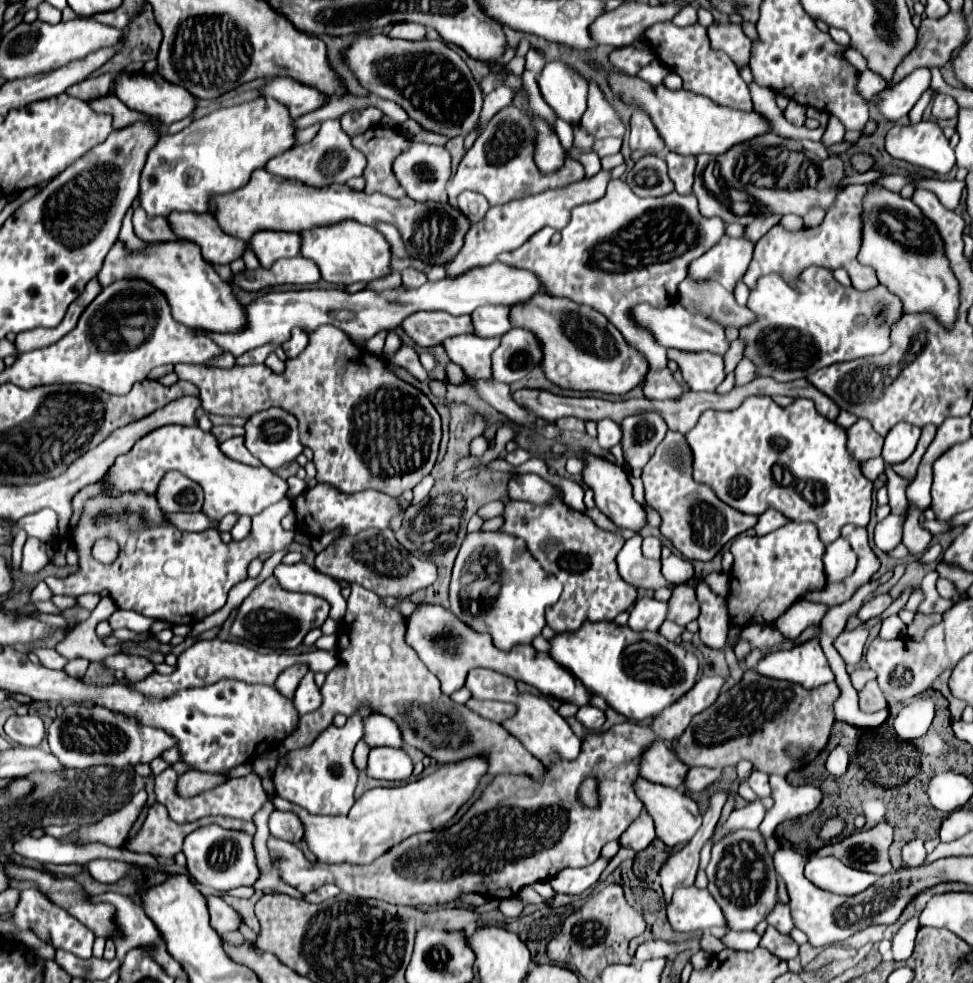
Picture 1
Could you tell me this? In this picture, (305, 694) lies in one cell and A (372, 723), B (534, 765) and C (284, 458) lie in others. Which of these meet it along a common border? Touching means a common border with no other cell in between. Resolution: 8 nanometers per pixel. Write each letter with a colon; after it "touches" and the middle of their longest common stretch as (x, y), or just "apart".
A: apart
B: touches (316, 708)
C: apart

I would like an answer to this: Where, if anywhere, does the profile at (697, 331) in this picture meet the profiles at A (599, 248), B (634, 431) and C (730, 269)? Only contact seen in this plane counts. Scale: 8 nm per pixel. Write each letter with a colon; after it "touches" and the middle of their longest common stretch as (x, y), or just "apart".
A: touches (645, 327)
B: apart
C: apart

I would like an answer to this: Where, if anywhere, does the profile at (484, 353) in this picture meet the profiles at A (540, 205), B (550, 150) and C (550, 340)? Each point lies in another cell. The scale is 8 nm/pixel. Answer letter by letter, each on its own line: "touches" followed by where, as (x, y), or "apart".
A: apart
B: apart
C: apart

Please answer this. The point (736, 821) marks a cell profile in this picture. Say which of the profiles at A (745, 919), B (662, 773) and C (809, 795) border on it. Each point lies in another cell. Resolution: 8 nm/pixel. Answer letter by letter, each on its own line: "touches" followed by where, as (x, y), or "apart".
A: touches (733, 831)
B: apart
C: touches (762, 820)

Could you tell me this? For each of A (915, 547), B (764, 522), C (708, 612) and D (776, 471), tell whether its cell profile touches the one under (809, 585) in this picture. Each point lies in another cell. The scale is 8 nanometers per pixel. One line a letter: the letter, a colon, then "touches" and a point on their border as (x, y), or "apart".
A: apart
B: touches (773, 530)
C: touches (727, 611)
D: touches (813, 524)

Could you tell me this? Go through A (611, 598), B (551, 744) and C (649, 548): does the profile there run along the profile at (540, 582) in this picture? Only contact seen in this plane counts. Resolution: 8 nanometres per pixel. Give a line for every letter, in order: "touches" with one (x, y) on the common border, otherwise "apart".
A: touches (537, 560)
B: apart
C: apart

